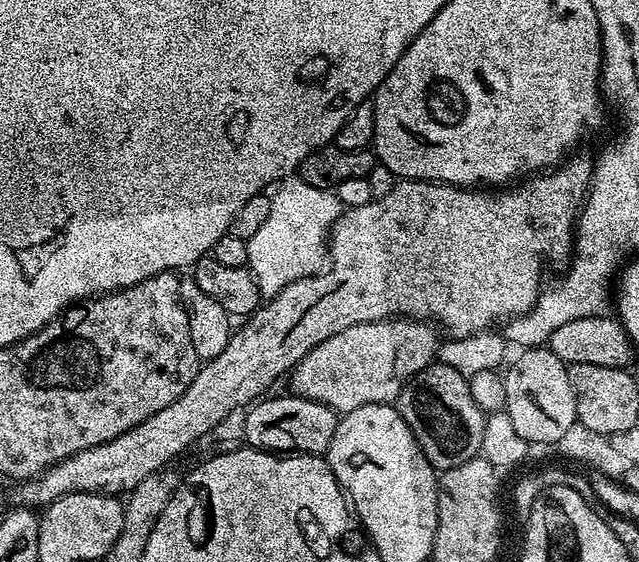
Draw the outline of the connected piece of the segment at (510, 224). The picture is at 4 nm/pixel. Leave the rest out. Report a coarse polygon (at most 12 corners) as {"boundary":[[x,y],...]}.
{"boundary":[[591,158],[394,184],[180,399],[17,486],[131,493],[356,323],[466,337],[571,256]]}

